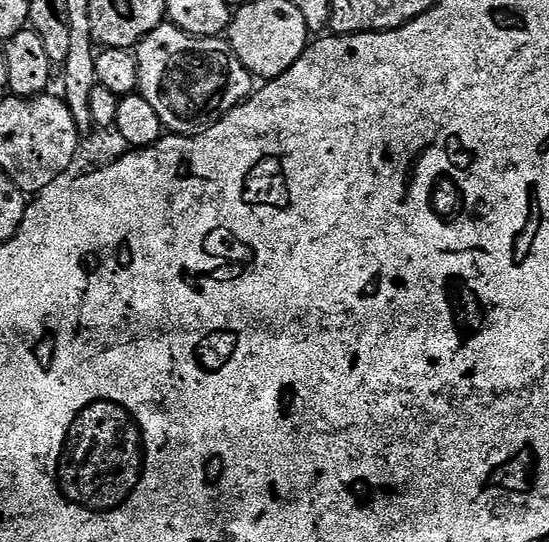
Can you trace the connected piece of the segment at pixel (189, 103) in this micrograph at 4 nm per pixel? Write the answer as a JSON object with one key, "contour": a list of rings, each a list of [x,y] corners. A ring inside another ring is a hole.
{"contour":[[[165,22],[141,40],[135,49],[139,95],[154,106],[165,129],[177,136],[197,136],[214,126],[227,112],[251,97],[254,77],[224,38],[191,36],[176,24]]]}

